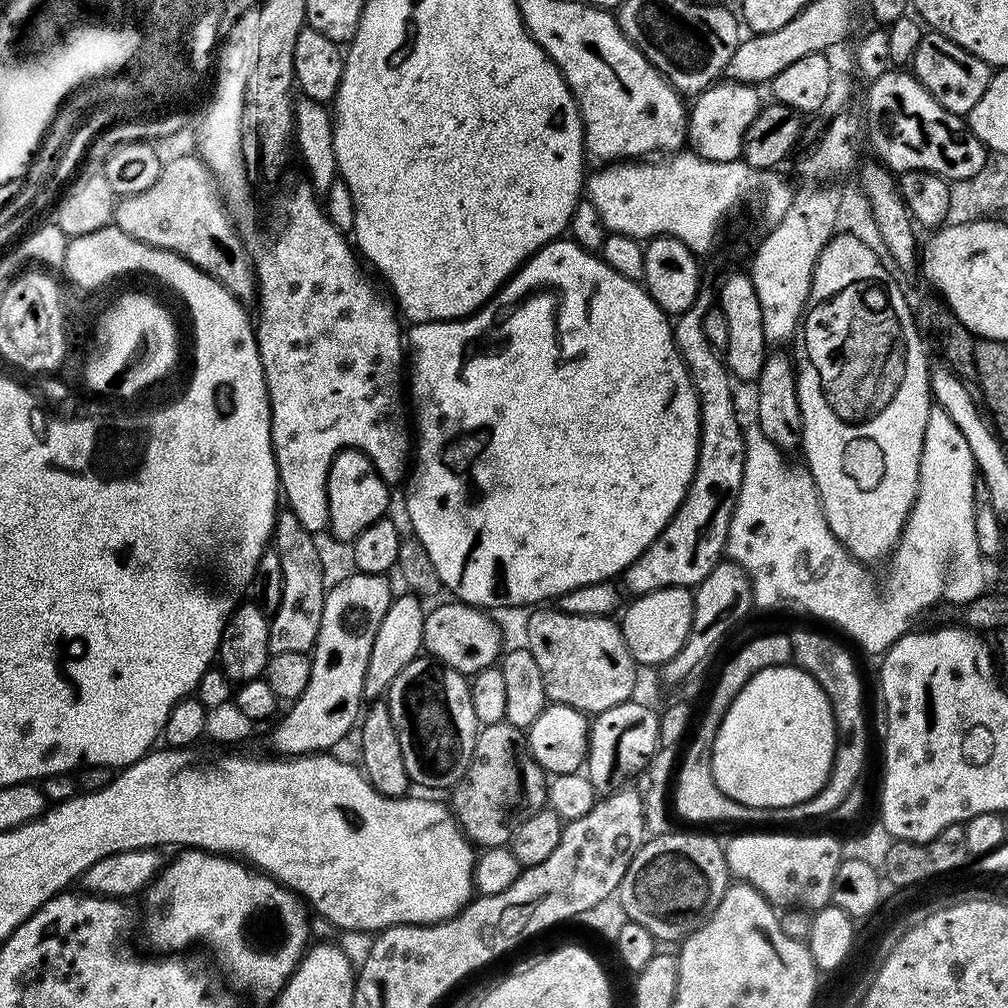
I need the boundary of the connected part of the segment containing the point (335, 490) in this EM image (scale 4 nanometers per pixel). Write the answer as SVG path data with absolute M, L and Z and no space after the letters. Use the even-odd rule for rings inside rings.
M356 448L337 452L328 471L328 528L340 540L355 540L366 526L385 519L388 508L388 488L372 459Z

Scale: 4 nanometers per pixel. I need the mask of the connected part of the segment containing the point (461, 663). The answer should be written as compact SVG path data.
M451 603L440 604L433 612L427 613L423 647L429 657L471 678L499 661L505 647L504 640L500 637L499 626L488 617L491 615L485 609L474 608L471 604Z

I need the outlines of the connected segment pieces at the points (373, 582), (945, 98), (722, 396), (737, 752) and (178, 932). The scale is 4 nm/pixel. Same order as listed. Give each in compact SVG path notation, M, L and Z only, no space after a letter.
M353 571L352 576L340 580L336 585L329 587L324 594L322 606L322 626L318 626L318 638L311 650L312 665L310 666L310 682L306 682L306 690L297 700L291 701L288 713L281 715L275 721L276 729L272 732L272 744L277 748L279 755L284 758L293 756L311 756L324 754L335 744L340 744L348 736L348 731L357 727L362 716L363 683L366 679L367 663L370 662L370 652L373 649L374 638L378 633L378 626L390 608L394 591L387 575L375 576L365 572Z
M925 34L920 39L910 61L910 71L947 112L957 114L966 114L975 106L990 79L989 65L939 34Z
M708 290L701 291L697 296L694 306L686 310L672 324L672 340L680 352L680 357L688 367L688 373L692 379L692 385L696 391L696 397L700 399L700 445L698 446L698 458L696 469L692 475L692 481L688 487L688 493L678 510L670 518L670 522L650 542L647 550L629 568L622 573L623 587L632 591L633 597L645 596L654 590L663 588L687 588L699 586L725 555L727 546L727 532L730 530L731 516L734 514L736 503L739 500L739 488L743 480L744 464L744 428L735 418L734 400L731 396L733 381L722 359L721 353L710 346L706 339L704 319L709 310L714 306L714 296Z
M785 666L762 669L742 686L738 698L726 710L712 747L714 782L734 802L748 808L795 808L816 796L834 770L838 733L826 694L801 668Z
M180 850L177 853L172 864L168 862L163 865L142 896L149 908L149 942L160 954L180 954L185 951L183 948L191 944L205 944L220 959L220 968L228 975L227 983L232 983L231 987L237 993L275 997L294 974L310 947L309 905L279 880L253 870L239 859L199 850Z

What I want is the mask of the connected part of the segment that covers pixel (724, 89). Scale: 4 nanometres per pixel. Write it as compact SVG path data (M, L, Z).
M717 82L704 89L690 104L687 147L703 160L730 162L741 159L743 136L762 109L762 101L756 92L759 91L751 84L735 82Z

